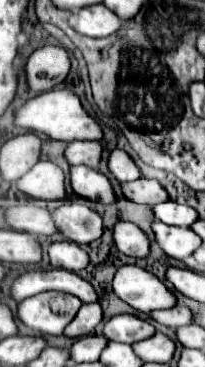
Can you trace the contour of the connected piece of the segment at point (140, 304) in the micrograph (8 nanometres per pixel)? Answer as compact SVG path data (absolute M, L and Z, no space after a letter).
M123 265L113 279L113 291L141 313L175 307L175 295L151 271L137 265Z

